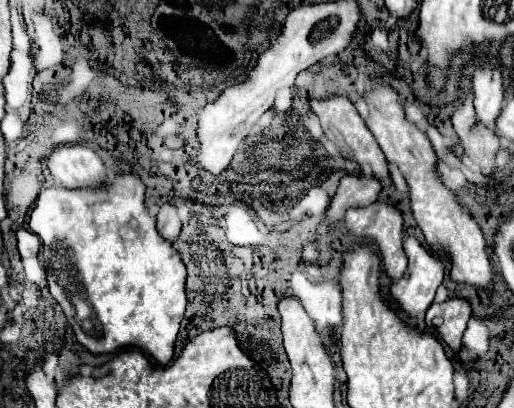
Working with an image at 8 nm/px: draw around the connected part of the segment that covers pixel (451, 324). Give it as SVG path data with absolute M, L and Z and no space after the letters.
M451 297L443 303L433 303L427 309L425 323L429 327L435 327L435 331L445 339L445 343L453 349L461 349L461 337L467 327L467 321L471 317L471 305L467 299Z

